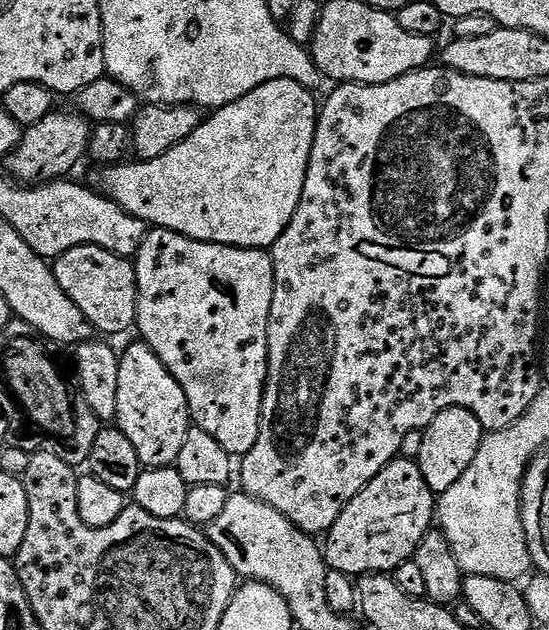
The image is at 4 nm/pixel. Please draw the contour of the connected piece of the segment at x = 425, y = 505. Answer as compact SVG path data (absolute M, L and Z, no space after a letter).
M396 459L385 466L379 474L363 488L341 511L337 523L325 535L325 556L328 570L336 569L353 579L364 575L391 575L401 563L414 558L421 539L432 532L437 517L437 497L432 493L425 475L421 475L418 464L411 459Z

